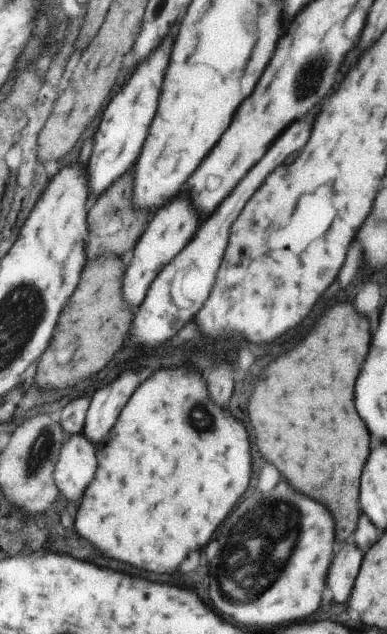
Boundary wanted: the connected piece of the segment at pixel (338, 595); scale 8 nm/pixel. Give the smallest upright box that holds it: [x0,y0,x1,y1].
[328,542,363,602]

